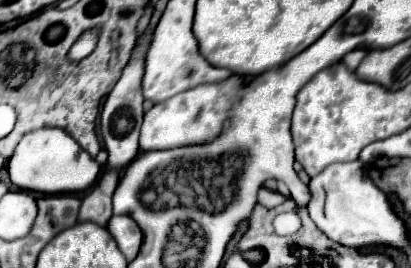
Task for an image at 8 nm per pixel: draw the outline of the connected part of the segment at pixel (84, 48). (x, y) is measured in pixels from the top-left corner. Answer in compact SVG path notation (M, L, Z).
M96 30L84 32L84 36L80 36L80 40L70 48L70 60L86 58L94 50L94 46L96 46L96 36L98 36Z

